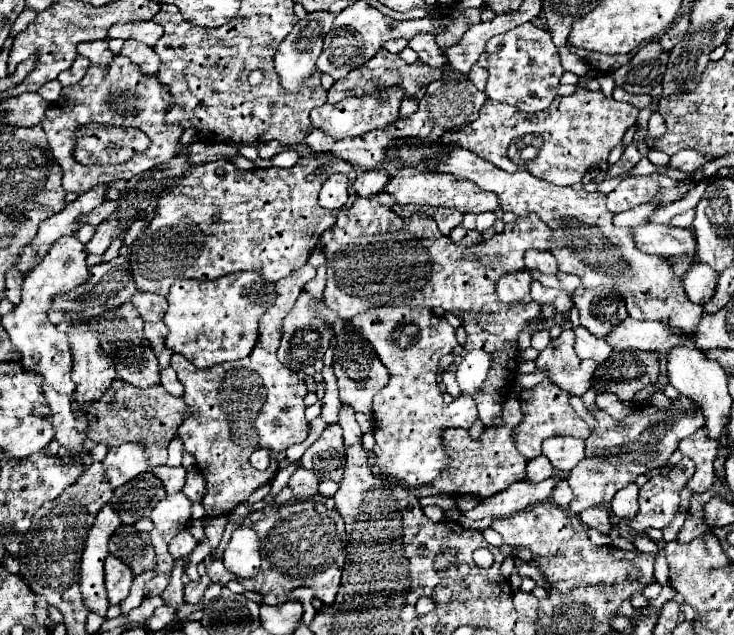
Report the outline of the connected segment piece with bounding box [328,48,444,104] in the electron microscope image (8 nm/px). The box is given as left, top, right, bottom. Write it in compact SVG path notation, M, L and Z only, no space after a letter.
M380 48L372 60L364 62L364 66L358 66L356 70L352 70L346 78L336 80L334 86L328 90L328 102L336 104L346 96L364 96L364 94L376 94L380 90L386 90L390 86L400 86L406 90L406 96L416 96L416 100L424 94L426 86L440 80L444 76L444 70L438 68L430 68L424 62L414 62L414 64L406 64L404 60L400 60L396 54L390 54L388 50Z

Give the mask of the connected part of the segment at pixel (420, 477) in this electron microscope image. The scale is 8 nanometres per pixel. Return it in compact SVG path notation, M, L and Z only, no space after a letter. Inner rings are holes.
M372 308L352 318L358 332L368 338L388 368L388 384L374 400L374 470L382 478L396 478L410 488L430 484L448 464L448 454L442 446L442 430L448 426L470 428L478 418L472 398L456 398L450 406L442 402L442 392L436 382L438 362L456 346L454 328L446 318L436 316L428 308Z

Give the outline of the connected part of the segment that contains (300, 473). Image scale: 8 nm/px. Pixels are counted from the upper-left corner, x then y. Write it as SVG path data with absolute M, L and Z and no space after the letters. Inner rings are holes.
M300 466L292 474L292 478L288 482L288 488L292 490L296 500L310 500L310 498L314 498L318 494L318 484L320 482L318 482L316 474L312 470L306 470L306 468Z

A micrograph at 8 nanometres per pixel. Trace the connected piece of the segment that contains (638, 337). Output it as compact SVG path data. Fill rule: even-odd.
M626 318L612 330L612 334L604 336L604 340L614 348L614 350L628 350L628 348L638 348L638 350L656 350L660 352L660 376L656 383L657 388L665 387L668 383L666 368L666 352L670 346L678 346L684 342L682 336L674 334L666 322L654 322L654 320L632 320Z

